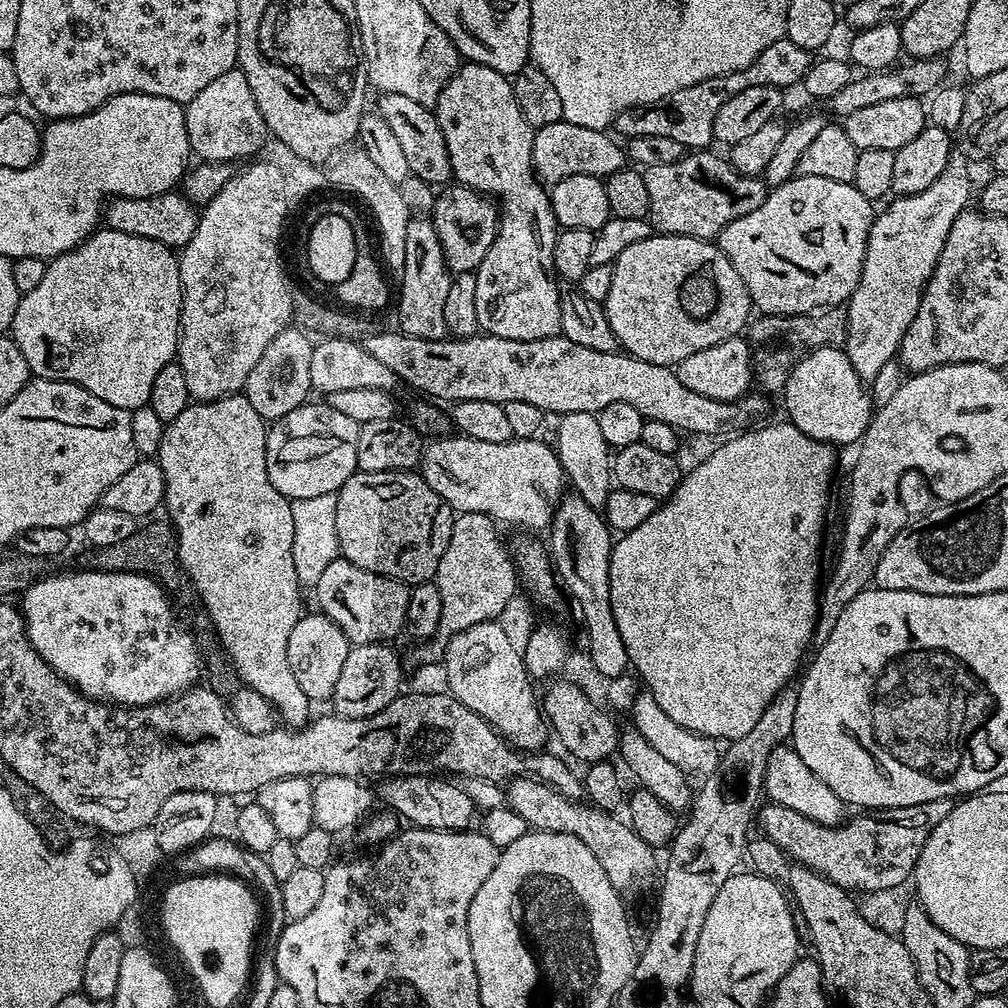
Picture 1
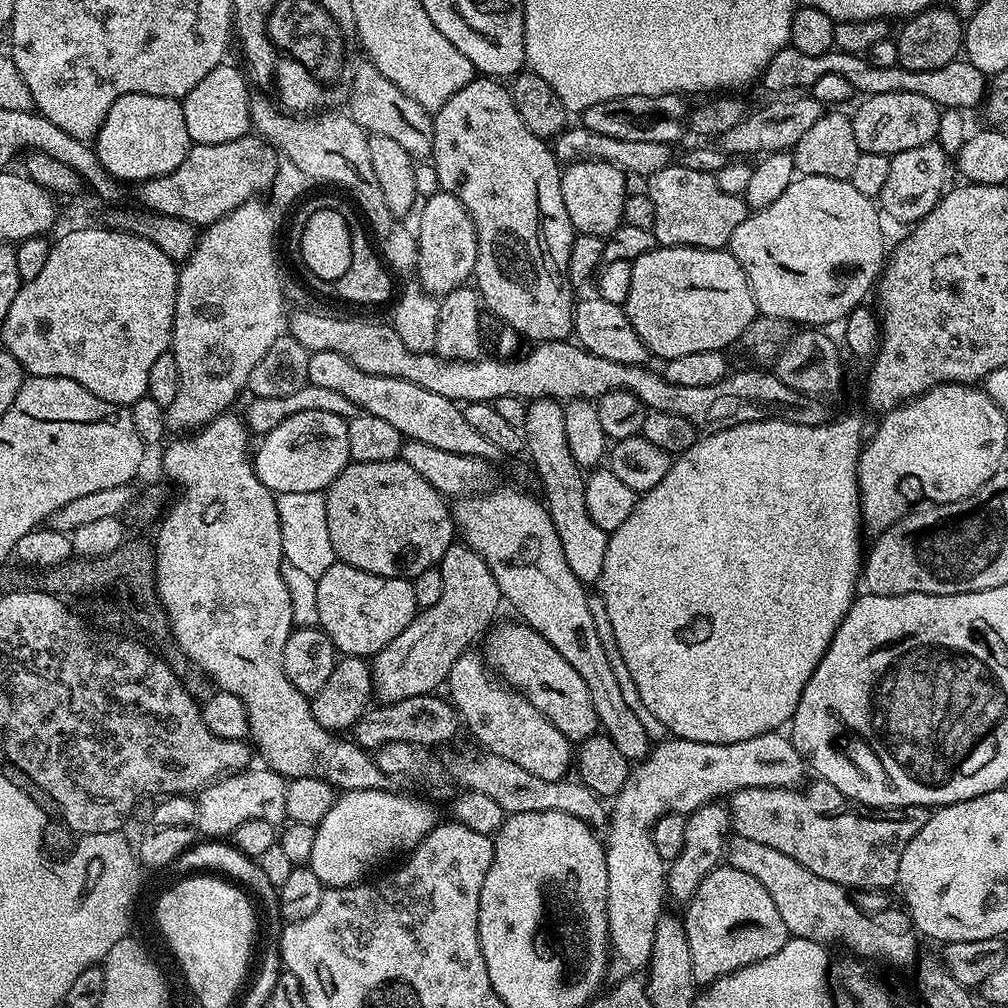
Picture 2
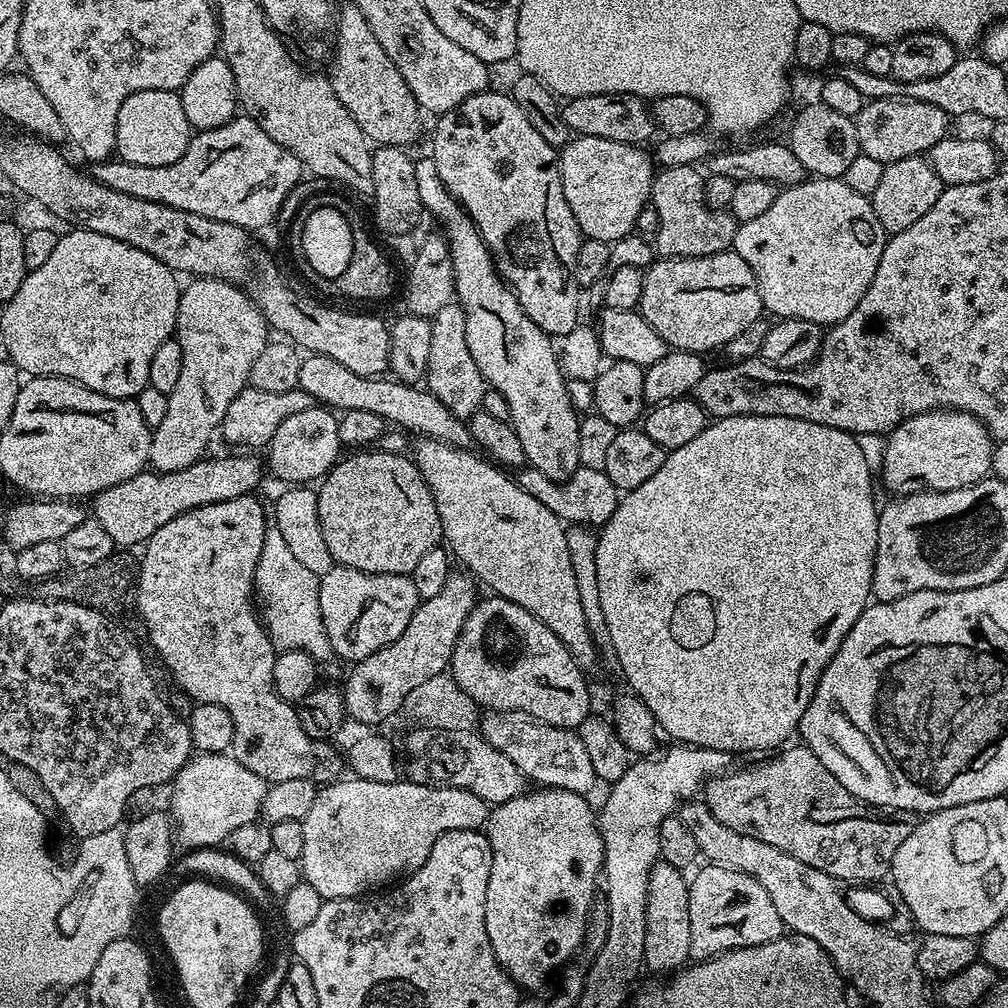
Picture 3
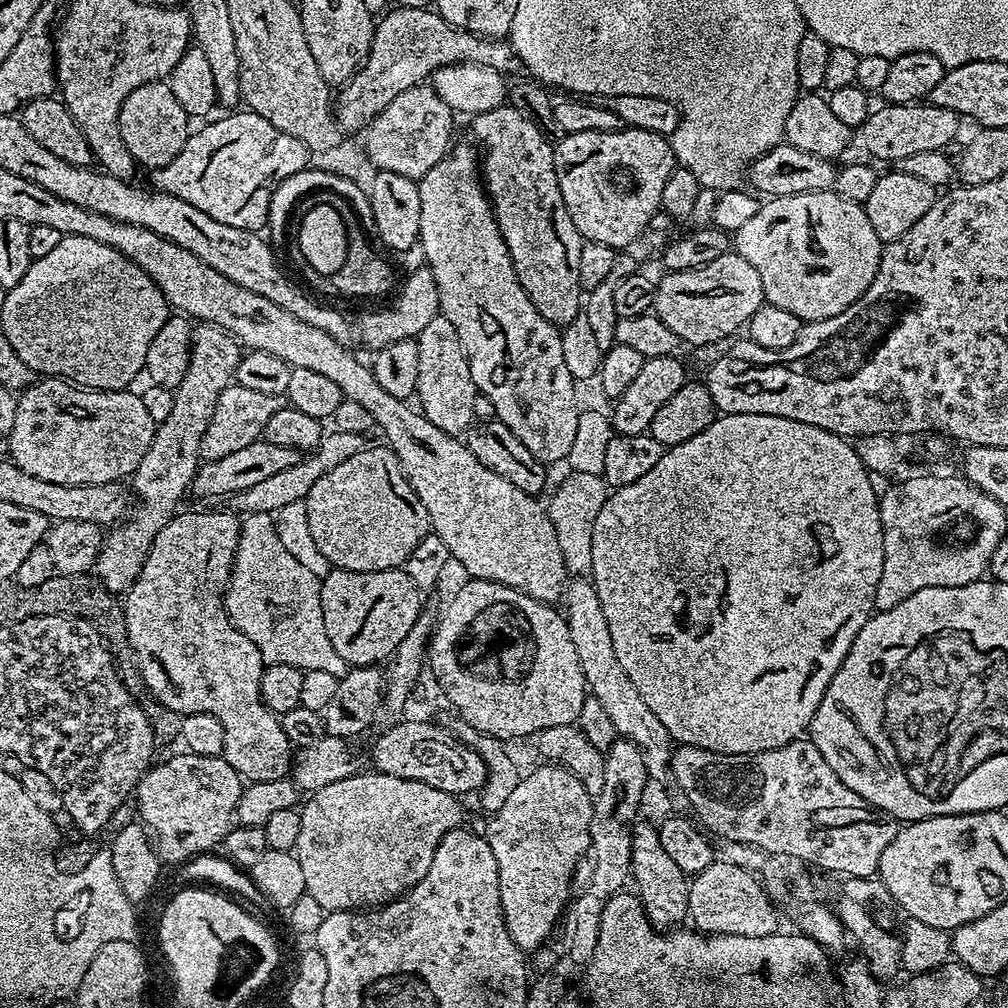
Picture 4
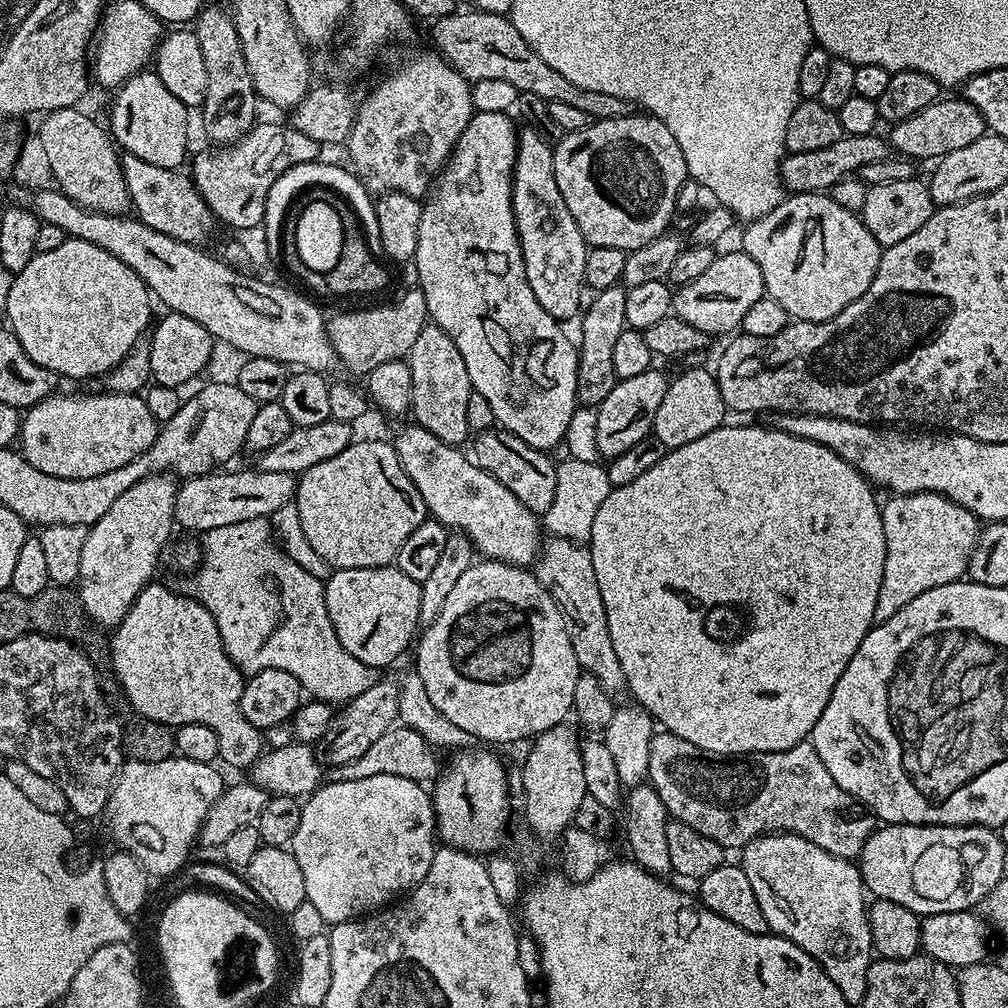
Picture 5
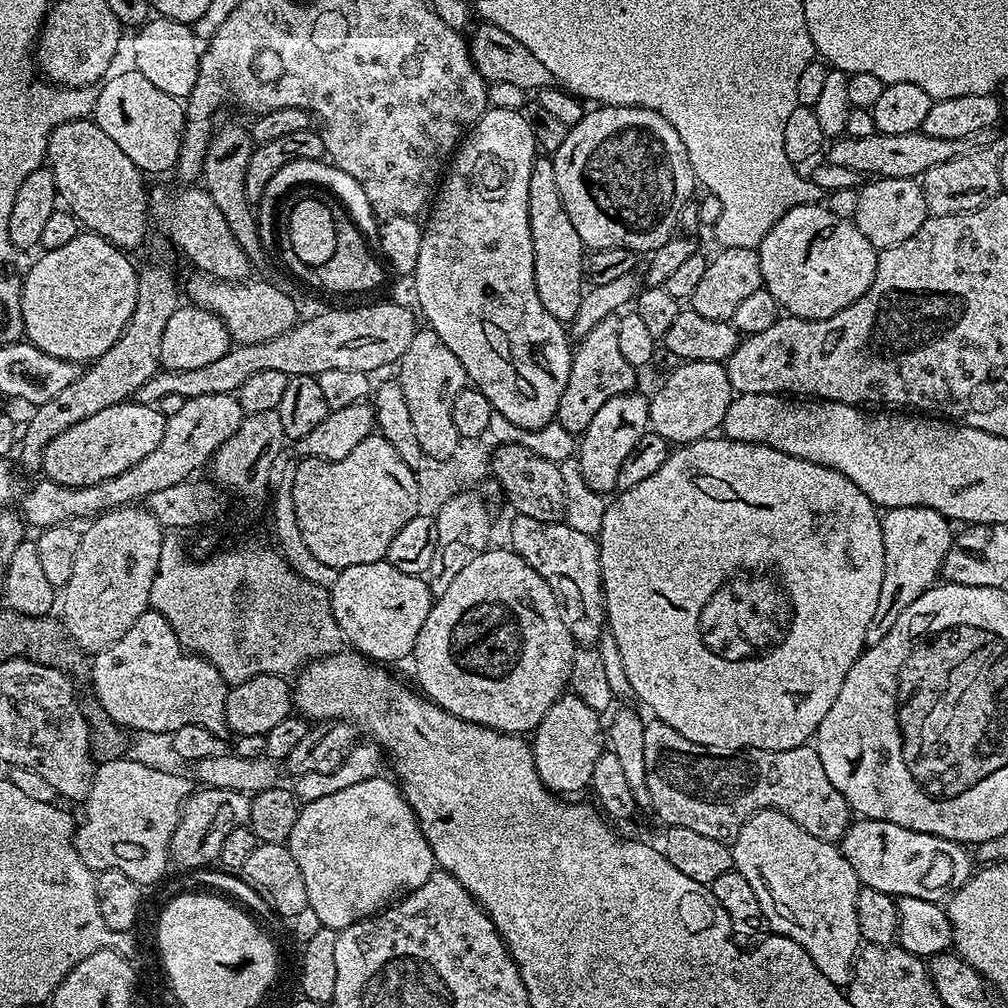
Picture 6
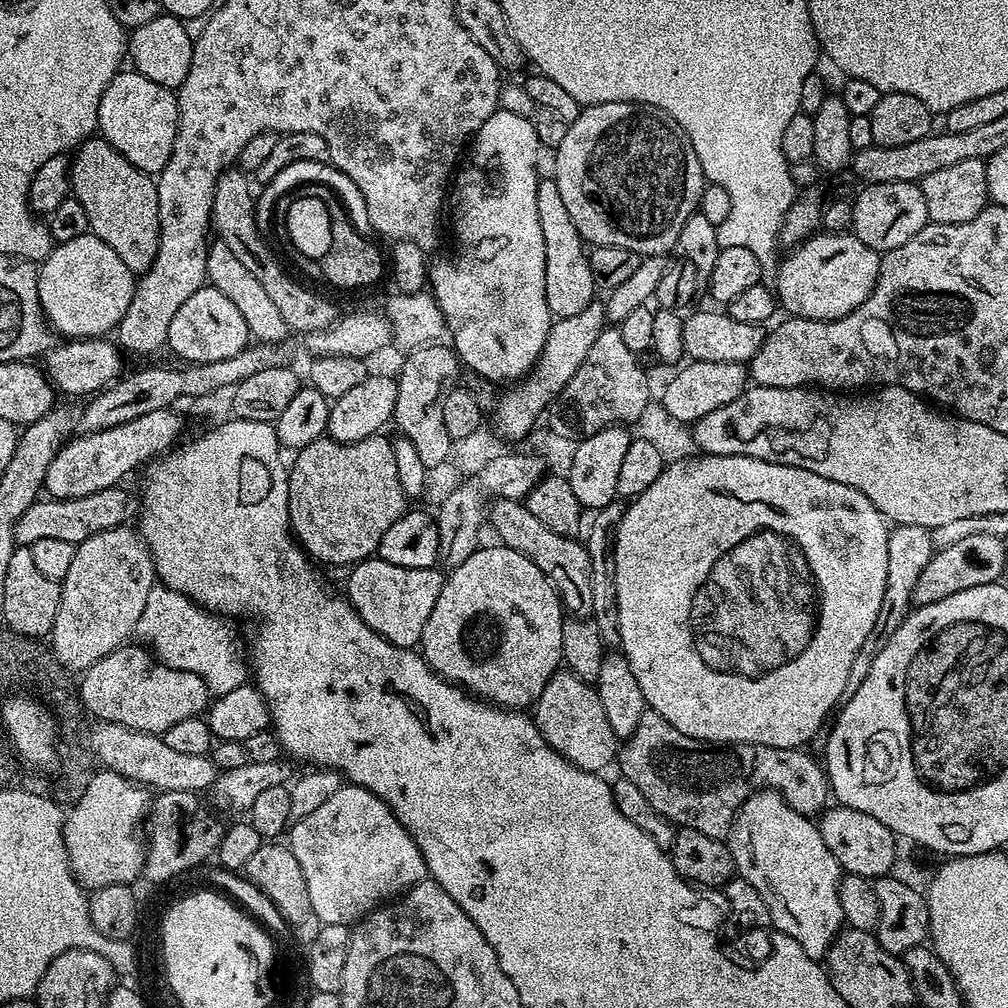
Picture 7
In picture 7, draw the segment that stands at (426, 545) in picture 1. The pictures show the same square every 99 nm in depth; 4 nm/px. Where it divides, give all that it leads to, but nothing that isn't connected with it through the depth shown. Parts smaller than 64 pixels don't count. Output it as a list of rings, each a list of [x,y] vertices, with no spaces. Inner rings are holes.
[[[384,434],[349,444],[340,444],[331,438],[315,440],[310,442],[310,446],[299,449],[297,461],[288,470],[288,522],[291,531],[307,555],[321,565],[355,566],[369,559],[379,549],[382,534],[386,534],[386,530],[390,530],[405,511],[406,501],[398,482],[392,440]]]

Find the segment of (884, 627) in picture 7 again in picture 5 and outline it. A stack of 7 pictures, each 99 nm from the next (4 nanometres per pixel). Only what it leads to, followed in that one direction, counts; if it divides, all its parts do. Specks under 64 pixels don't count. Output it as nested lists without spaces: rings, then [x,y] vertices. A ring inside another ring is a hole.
[[[906,492],[888,499],[892,500],[883,501],[880,513],[886,538],[886,562],[882,586],[878,590],[878,606],[874,606],[874,621],[877,624],[886,622],[886,618],[894,618],[894,614],[898,614],[906,602],[918,598],[918,594],[961,579],[968,571],[976,540],[982,531],[981,521],[973,512],[937,492]]]

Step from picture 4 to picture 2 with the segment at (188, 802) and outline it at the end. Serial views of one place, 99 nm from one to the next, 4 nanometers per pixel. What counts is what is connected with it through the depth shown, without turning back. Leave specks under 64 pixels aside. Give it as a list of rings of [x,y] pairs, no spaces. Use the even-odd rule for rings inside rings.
[[[259,767],[231,773],[217,780],[215,784],[208,785],[195,797],[194,824],[205,837],[231,837],[233,830],[242,826],[242,822],[250,822],[250,818],[262,818],[277,826],[285,823],[288,814],[288,780],[279,776],[273,768]]]

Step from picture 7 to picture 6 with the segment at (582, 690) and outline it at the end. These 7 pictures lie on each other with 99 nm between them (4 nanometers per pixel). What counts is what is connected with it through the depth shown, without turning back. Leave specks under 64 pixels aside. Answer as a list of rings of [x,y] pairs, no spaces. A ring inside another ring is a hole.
[[[571,694],[560,696],[546,710],[546,718],[534,730],[530,743],[538,776],[550,792],[572,794],[568,792],[580,792],[583,788],[585,791],[591,785],[598,758],[606,751],[601,713],[590,710],[582,698]]]

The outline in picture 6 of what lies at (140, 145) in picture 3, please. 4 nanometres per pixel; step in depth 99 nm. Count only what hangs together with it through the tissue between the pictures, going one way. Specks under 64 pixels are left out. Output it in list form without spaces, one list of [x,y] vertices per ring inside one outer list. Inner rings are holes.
[[[135,70],[109,75],[96,93],[94,119],[145,174],[172,172],[184,137],[185,105],[177,97],[158,90],[154,82]]]

